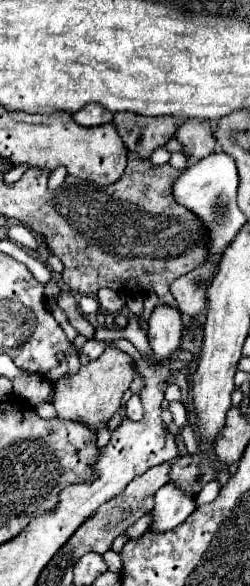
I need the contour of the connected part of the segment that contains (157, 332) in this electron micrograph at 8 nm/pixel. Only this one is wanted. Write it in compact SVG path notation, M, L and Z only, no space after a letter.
M159 304L147 324L147 336L151 344L151 364L165 364L181 344L183 320L173 306Z

